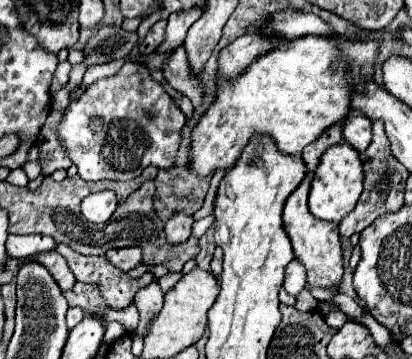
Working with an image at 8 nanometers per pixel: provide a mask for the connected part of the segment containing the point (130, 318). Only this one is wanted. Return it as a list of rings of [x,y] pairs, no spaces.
[[[135,304],[123,310],[105,310],[102,317],[107,322],[121,322],[125,328],[129,328],[129,332],[135,332],[139,323],[139,311]]]

